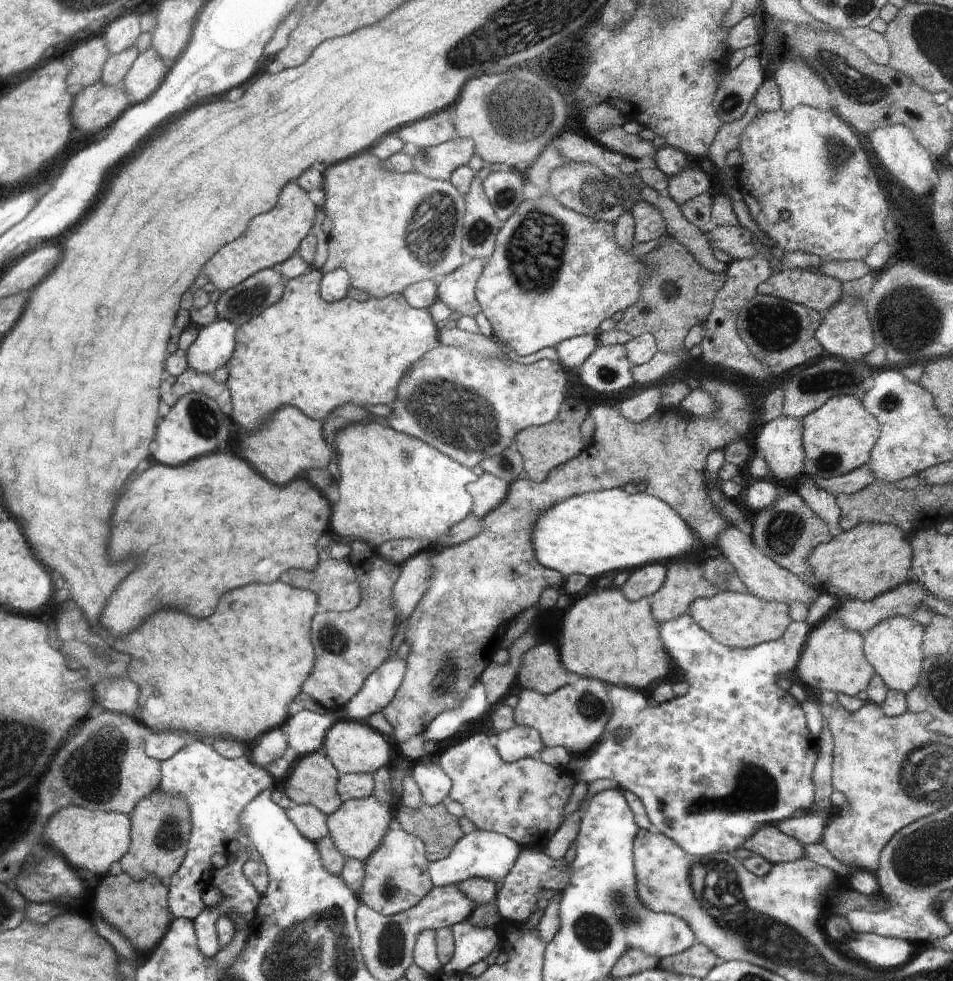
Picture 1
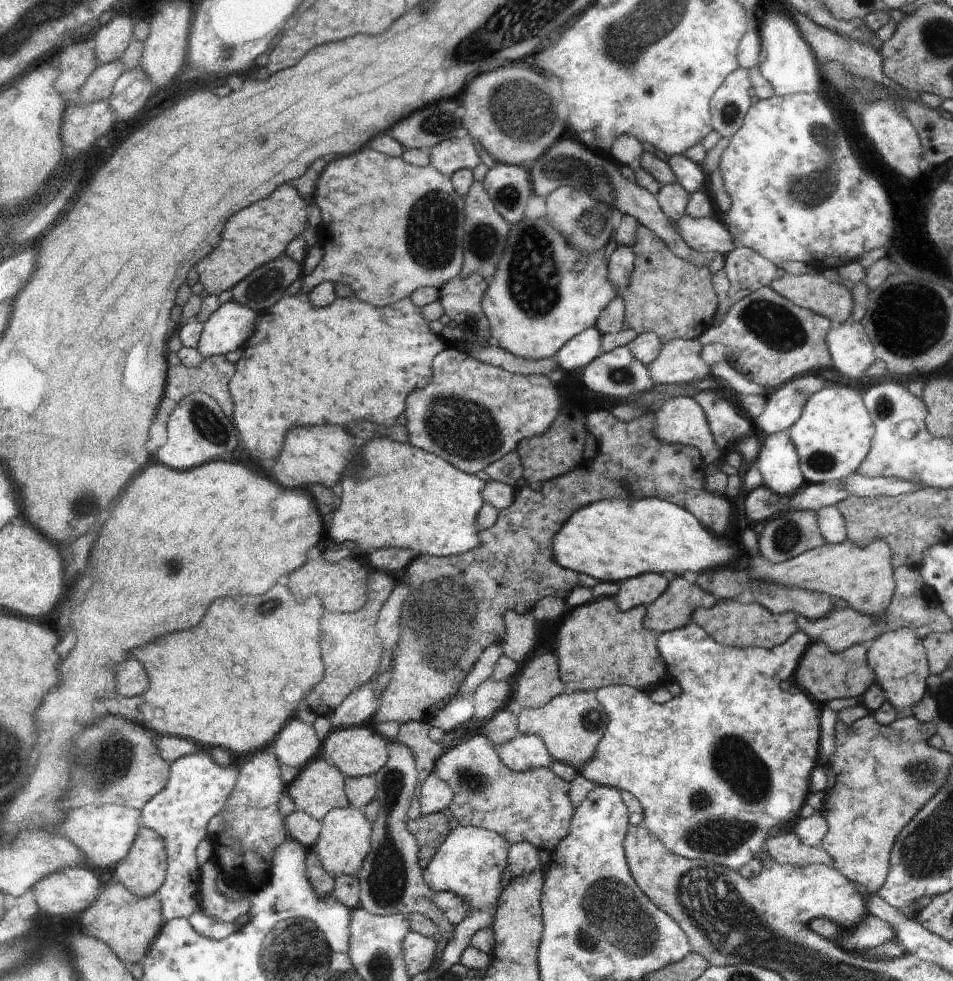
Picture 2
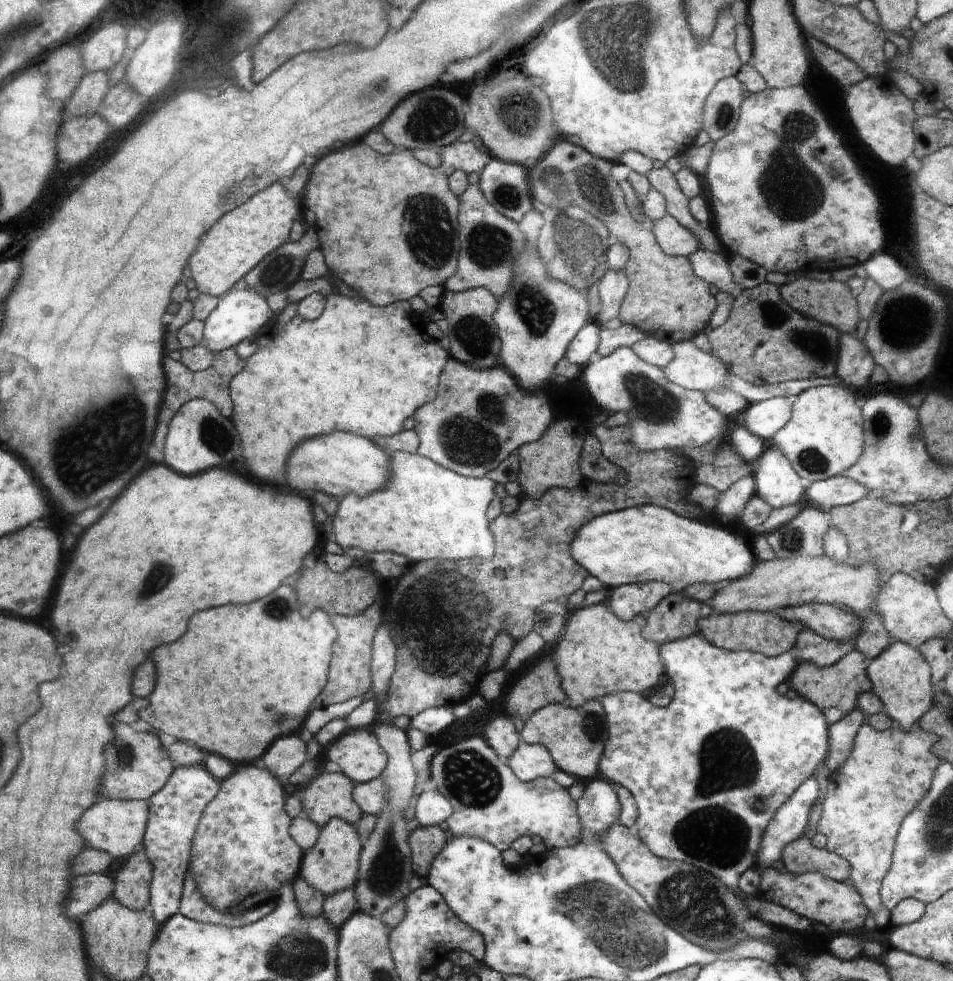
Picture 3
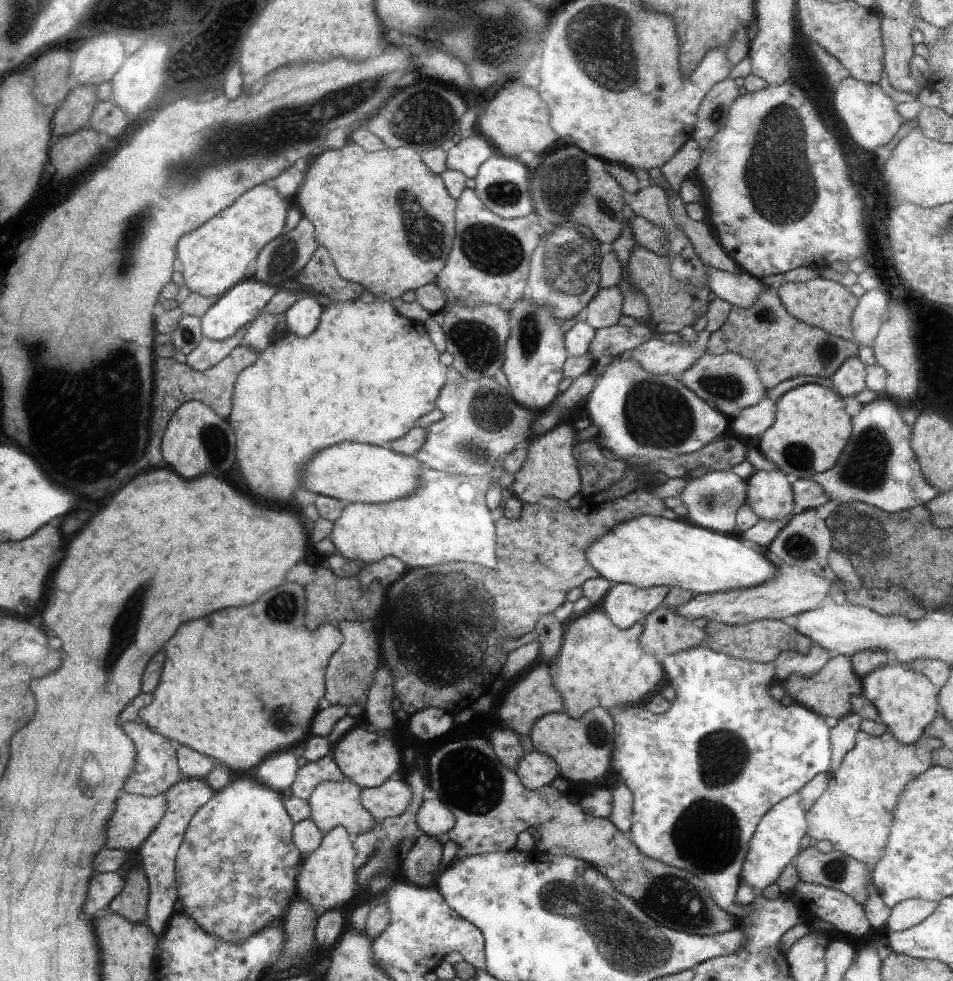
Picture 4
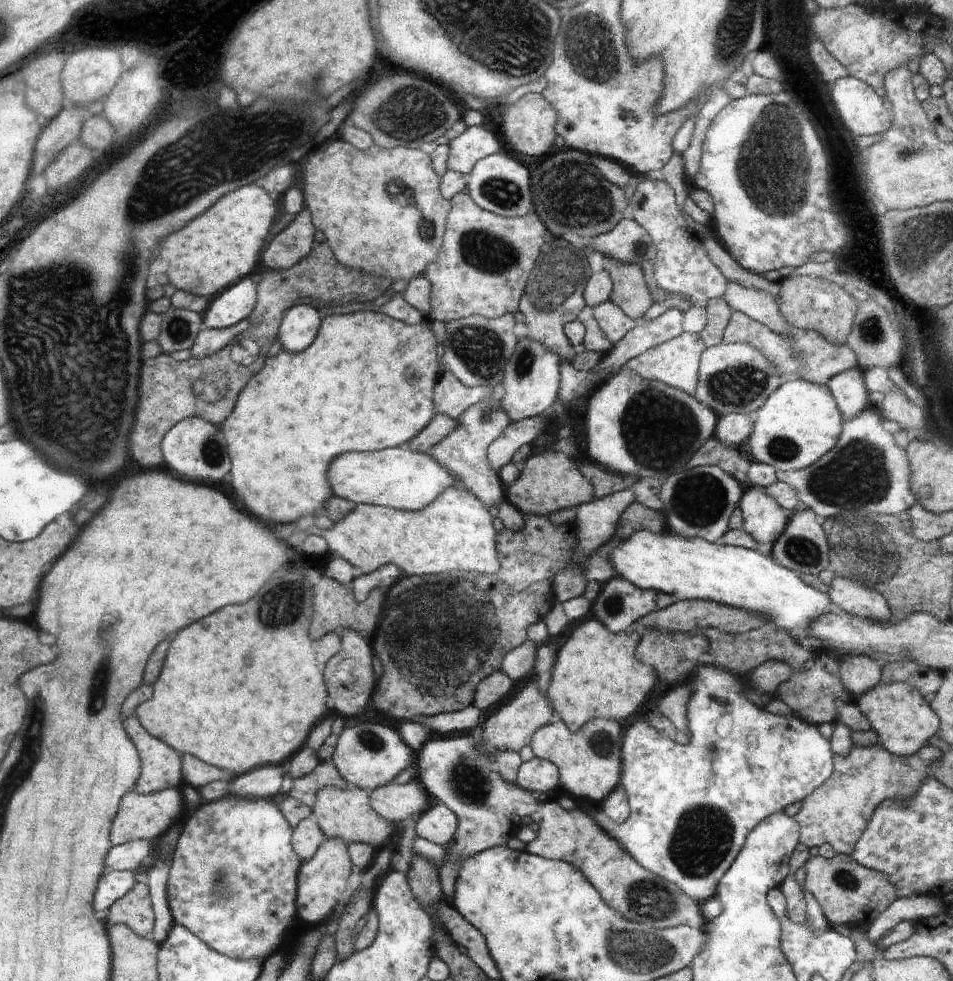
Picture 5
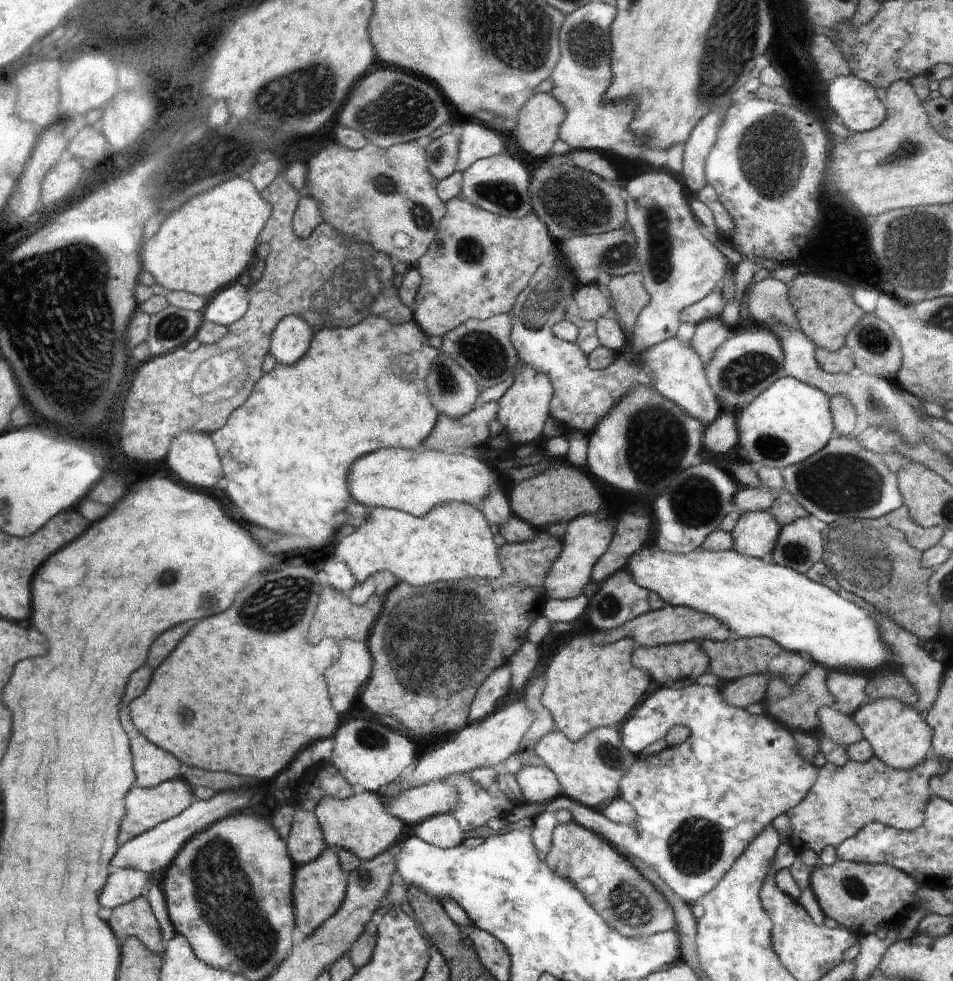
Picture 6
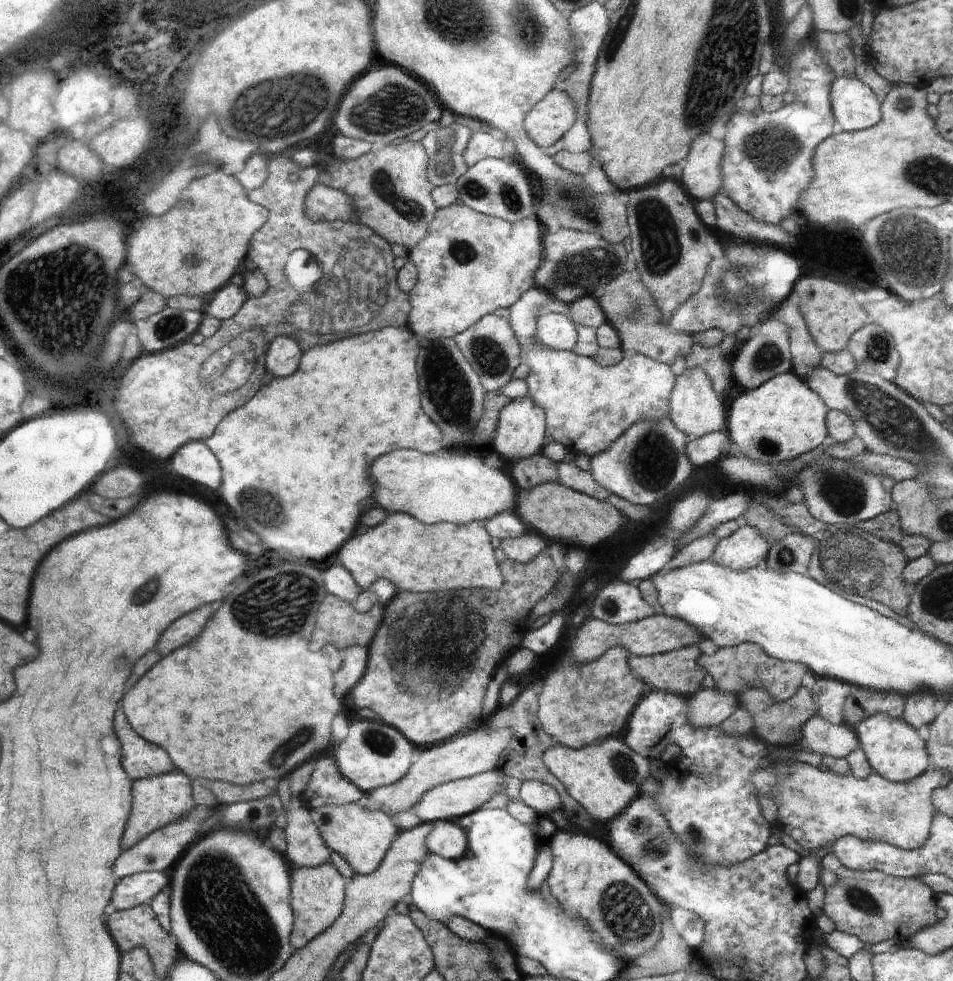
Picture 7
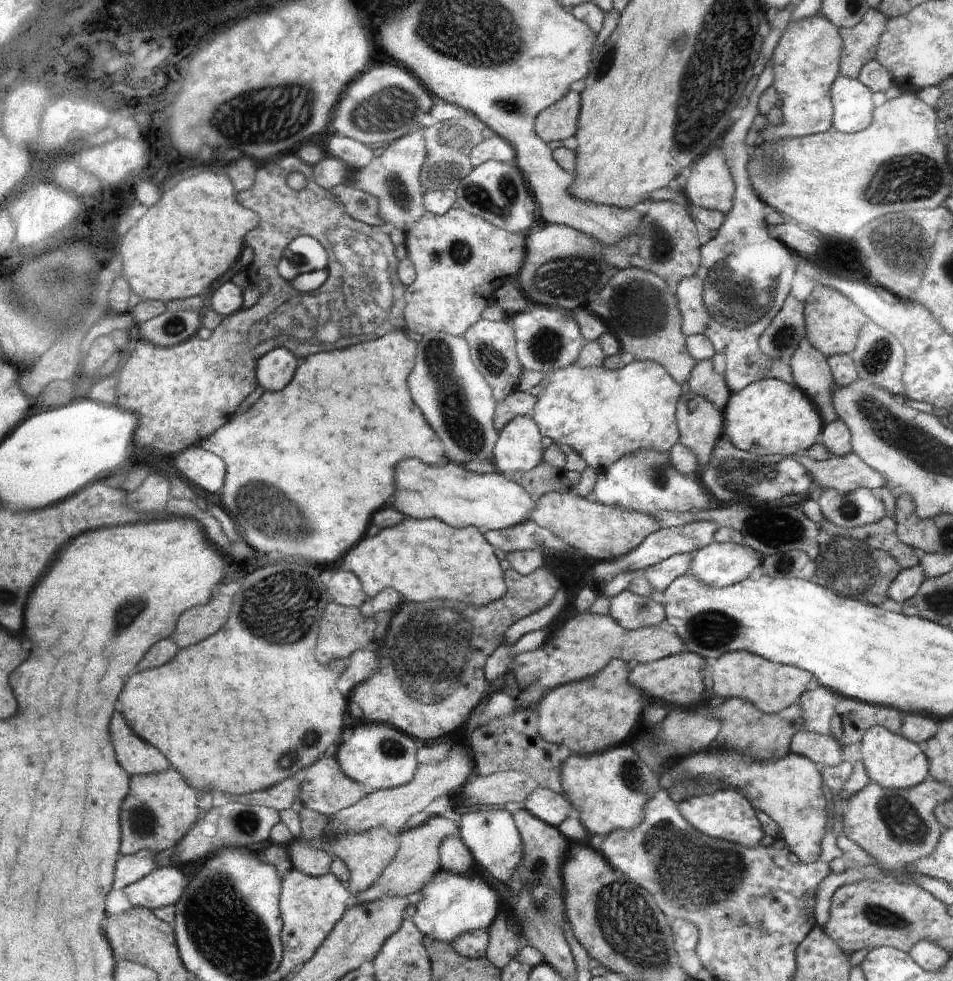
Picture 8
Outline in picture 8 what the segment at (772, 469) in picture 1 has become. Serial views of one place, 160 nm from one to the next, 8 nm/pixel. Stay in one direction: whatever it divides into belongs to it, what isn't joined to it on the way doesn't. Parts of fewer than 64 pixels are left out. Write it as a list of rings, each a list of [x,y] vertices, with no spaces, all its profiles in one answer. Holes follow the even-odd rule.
[[[713,540],[710,544],[693,553],[688,573],[698,577],[707,585],[725,587],[747,579],[754,568],[760,569],[761,564],[762,556],[748,545],[735,542],[717,543]]]

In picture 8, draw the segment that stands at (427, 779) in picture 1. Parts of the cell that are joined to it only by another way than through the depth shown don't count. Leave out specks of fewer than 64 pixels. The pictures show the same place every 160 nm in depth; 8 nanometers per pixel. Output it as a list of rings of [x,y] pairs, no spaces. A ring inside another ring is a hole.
[[[459,835],[449,836],[440,843],[439,859],[442,861],[442,870],[463,875],[474,863],[471,852]]]

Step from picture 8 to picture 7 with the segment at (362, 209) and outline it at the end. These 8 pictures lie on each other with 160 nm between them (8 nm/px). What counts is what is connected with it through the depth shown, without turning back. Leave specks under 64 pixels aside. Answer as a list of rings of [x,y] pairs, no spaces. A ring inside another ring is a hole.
[[[324,184],[316,185],[307,192],[303,213],[308,221],[350,221],[356,220],[351,196]]]

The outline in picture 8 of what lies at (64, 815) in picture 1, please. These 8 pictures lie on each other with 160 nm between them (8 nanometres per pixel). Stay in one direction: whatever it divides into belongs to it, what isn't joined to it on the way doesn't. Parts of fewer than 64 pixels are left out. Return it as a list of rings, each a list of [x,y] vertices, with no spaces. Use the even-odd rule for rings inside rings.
[[[174,770],[133,778],[132,796],[128,796],[128,808],[124,808],[124,854],[133,855],[144,849],[160,852],[179,843],[197,821],[196,792]]]

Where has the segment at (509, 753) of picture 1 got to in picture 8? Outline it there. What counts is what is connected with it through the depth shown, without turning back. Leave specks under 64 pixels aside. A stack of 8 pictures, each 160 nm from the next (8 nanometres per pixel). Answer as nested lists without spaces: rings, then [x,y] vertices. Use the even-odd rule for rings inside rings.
[[[542,786],[528,794],[522,807],[553,827],[573,814],[571,803],[564,794]]]

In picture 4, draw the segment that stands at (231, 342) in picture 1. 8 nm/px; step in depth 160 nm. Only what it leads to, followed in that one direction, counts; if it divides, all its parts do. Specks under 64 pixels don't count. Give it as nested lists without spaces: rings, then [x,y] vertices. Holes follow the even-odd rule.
[[[244,280],[244,284],[236,284],[236,288],[232,288],[232,292],[219,297],[201,318],[203,336],[217,341],[230,339],[231,336],[236,335],[242,328],[256,320],[274,298],[278,289],[280,287],[260,284],[256,280]]]

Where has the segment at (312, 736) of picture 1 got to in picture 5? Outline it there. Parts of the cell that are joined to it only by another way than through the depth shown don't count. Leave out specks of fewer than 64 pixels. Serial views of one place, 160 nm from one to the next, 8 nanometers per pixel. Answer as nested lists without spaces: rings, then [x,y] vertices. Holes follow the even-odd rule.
[[[284,766],[256,768],[256,772],[248,772],[236,778],[230,784],[230,794],[252,796],[254,799],[271,799],[281,791],[284,773]]]

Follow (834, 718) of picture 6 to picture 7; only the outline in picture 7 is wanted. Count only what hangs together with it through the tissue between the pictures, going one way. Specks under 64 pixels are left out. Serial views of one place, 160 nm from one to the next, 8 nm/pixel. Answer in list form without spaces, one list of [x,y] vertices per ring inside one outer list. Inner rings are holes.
[[[818,714],[807,720],[803,728],[803,739],[796,746],[820,756],[830,755],[834,758],[845,757],[861,748],[859,738],[850,726],[844,722],[832,724]]]

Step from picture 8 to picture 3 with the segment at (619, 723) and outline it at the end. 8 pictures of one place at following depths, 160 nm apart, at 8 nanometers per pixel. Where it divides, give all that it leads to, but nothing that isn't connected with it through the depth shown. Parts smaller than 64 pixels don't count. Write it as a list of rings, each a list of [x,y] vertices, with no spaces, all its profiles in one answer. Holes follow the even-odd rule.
[[[598,603],[580,608],[568,618],[568,626],[558,644],[558,664],[560,672],[564,672],[564,692],[568,688],[572,708],[582,706],[586,700],[622,690],[642,694],[658,684],[664,666],[658,654],[658,643],[642,638],[642,616],[622,622],[608,606]]]

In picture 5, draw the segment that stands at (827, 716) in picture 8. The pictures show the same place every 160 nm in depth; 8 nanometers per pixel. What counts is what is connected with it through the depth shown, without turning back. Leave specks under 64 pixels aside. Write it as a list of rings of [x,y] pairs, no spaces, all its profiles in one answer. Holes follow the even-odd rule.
[[[846,655],[840,660],[841,680],[848,693],[854,699],[870,691],[882,680],[882,668],[878,666],[878,661],[864,655]]]

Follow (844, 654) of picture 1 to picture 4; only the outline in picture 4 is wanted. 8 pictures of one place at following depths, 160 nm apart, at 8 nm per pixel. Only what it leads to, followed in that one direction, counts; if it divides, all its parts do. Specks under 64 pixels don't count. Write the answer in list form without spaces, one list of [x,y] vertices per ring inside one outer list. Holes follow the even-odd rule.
[[[834,655],[823,670],[814,676],[803,677],[798,673],[792,674],[784,680],[782,685],[786,694],[794,698],[798,704],[819,712],[819,715],[835,716],[839,720],[852,712],[854,697],[863,694],[862,678],[854,674],[854,668],[848,656]]]

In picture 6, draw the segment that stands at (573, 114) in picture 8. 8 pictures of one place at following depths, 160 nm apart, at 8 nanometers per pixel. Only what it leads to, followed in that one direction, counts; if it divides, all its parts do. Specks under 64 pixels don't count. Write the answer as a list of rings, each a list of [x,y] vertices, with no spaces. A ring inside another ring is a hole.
[[[550,93],[533,94],[520,110],[516,122],[516,139],[532,156],[546,159],[558,138],[558,128],[566,119],[563,104]]]

